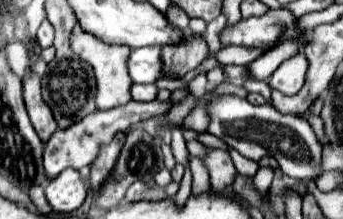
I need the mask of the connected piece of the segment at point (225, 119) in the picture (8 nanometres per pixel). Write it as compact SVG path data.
M237 95L213 97L207 105L207 115L211 119L207 131L227 141L243 157L261 161L263 155L271 155L279 161L283 175L293 179L319 179L323 175L323 145L305 119L297 115L285 115L269 103L251 105L247 99L241 99Z

